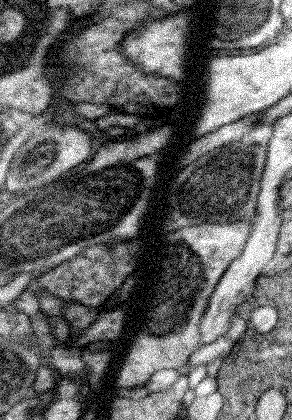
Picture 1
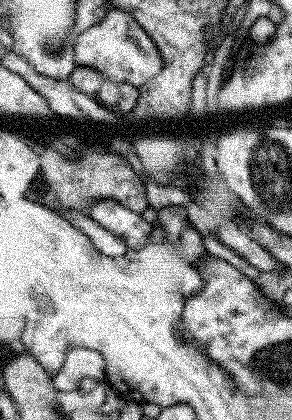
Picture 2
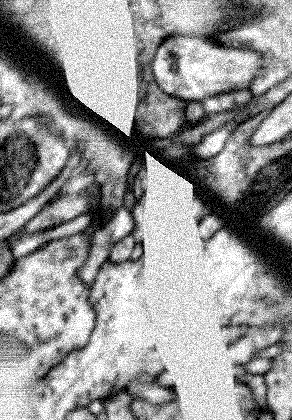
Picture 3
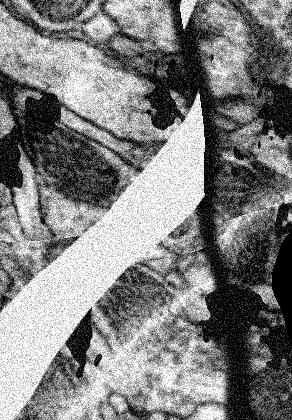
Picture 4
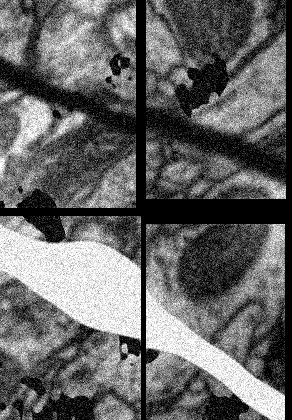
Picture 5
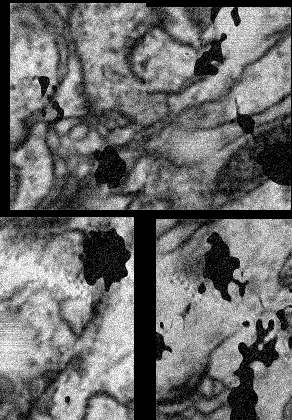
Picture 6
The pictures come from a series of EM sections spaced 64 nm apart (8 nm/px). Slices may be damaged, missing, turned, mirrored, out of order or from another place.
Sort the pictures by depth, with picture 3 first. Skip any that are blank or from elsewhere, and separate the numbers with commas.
3, 2, 6, 5, 4, 1

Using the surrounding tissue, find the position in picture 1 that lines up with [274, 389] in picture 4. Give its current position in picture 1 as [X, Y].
[3, 363]

